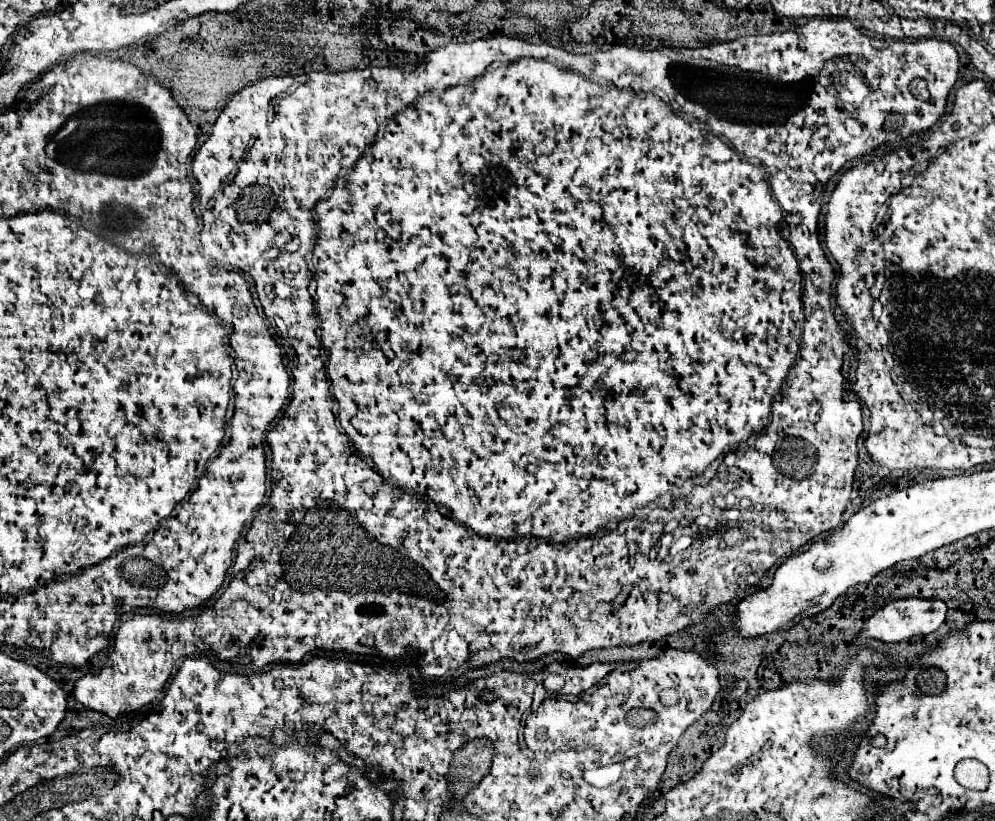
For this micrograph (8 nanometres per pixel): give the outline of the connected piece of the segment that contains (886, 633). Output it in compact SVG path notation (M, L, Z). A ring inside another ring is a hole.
M897 599L879 609L863 626L858 638L877 638L886 643L907 641L913 635L929 635L945 621L947 605L939 599ZM893 640L893 641L892 641Z

